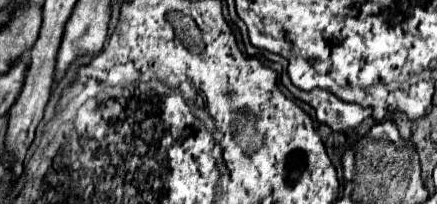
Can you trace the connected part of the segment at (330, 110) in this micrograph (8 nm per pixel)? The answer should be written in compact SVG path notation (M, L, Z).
M318 88L318 104L312 104L316 108L318 122L330 126L332 130L346 132L358 128L366 118L372 116L372 108L362 108L358 104L348 104L336 96L332 96L326 90Z

